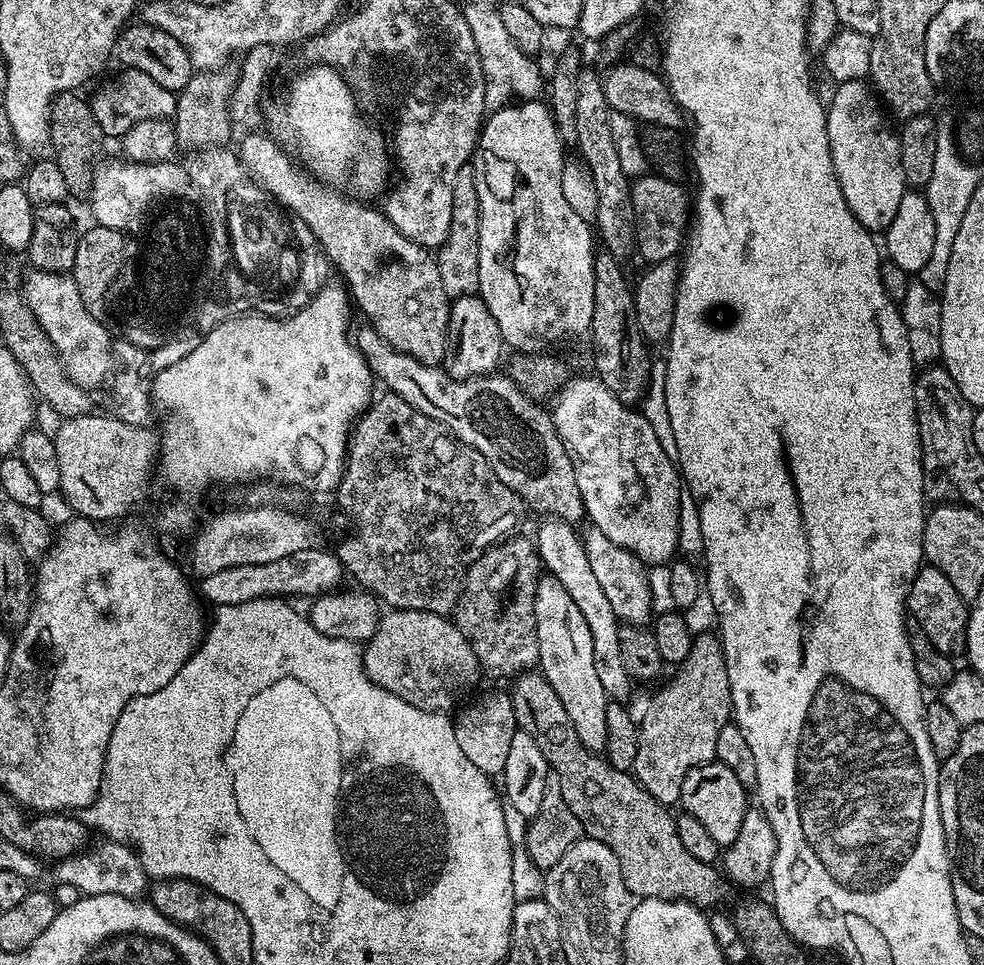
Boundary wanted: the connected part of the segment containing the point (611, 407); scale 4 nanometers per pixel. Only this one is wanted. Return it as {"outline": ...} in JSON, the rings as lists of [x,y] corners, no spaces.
{"outline":[[[589,376],[569,379],[550,407],[552,425],[574,466],[585,517],[591,527],[633,552],[645,566],[667,565],[678,552],[682,477],[659,446],[643,411],[635,412],[599,378]]]}

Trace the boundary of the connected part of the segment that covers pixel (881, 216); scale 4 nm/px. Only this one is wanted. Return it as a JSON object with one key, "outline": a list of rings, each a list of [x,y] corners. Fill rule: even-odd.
{"outline":[[[864,80],[844,82],[834,90],[826,111],[835,176],[856,220],[868,231],[887,231],[906,190],[899,135],[890,128],[889,117],[879,97]]]}

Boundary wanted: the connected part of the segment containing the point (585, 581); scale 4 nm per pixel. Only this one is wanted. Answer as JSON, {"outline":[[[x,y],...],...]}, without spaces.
{"outline":[[[544,518],[540,529],[534,535],[536,553],[540,555],[540,563],[547,575],[558,578],[562,586],[574,598],[574,606],[582,610],[582,618],[586,618],[586,626],[590,626],[590,638],[594,638],[594,671],[598,674],[598,682],[608,691],[609,697],[616,702],[627,701],[630,677],[626,665],[622,663],[622,649],[618,647],[618,634],[622,627],[611,608],[602,585],[590,571],[590,561],[586,558],[586,550],[581,533],[573,525],[564,520]]]}

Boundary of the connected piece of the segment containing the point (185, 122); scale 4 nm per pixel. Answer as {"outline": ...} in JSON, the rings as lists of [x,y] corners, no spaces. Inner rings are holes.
{"outline":[[[200,70],[193,74],[190,82],[186,82],[186,86],[176,97],[174,125],[177,149],[183,150],[185,148],[188,154],[199,154],[205,150],[216,150],[227,145],[224,143],[227,142],[232,128],[234,129],[234,121],[228,107],[232,101],[232,91],[235,85],[236,76],[233,73],[228,73],[228,70]]]}

